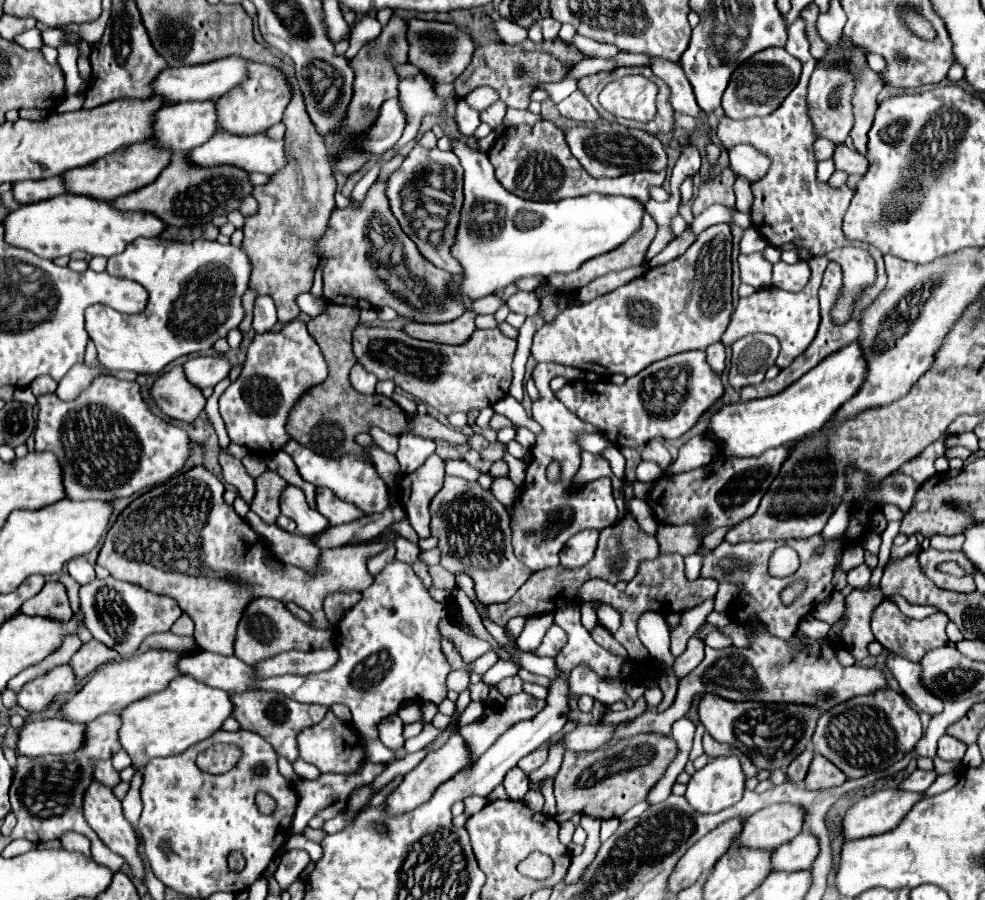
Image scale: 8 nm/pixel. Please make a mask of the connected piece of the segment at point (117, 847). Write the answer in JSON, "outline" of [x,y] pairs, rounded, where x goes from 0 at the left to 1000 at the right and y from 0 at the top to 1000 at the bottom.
{"outline":[[[94,869],[90,873],[90,880],[86,882],[86,889],[84,889],[84,904],[86,904],[86,911],[88,916],[96,922],[96,927],[103,931],[103,936],[115,944],[117,949],[121,949],[133,964],[133,973],[141,980],[147,982],[147,973],[149,973],[149,967],[147,967],[147,958],[143,956],[143,949],[141,949],[141,933],[139,933],[139,927],[135,922],[135,918],[127,911],[125,907],[125,900],[123,900],[123,889],[117,887],[115,878],[101,871],[101,869]]]}

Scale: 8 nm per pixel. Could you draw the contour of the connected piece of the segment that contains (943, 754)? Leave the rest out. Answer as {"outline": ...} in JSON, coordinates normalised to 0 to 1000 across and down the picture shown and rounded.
{"outline":[[[957,818],[953,822],[953,831],[951,831],[951,840],[957,844],[968,844],[968,847],[976,847],[980,840],[982,829],[976,827],[974,822],[968,822],[965,818]]]}

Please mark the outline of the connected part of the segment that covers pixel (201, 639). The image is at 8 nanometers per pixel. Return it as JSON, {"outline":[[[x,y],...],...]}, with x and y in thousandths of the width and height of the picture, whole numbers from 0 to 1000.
{"outline":[[[198,518],[178,527],[170,536],[137,553],[109,589],[98,627],[109,631],[119,644],[133,644],[180,667],[184,678],[198,691],[198,711],[204,722],[224,729],[237,729],[237,711],[245,676],[257,664],[275,664],[299,669],[316,682],[316,696],[334,700],[328,680],[328,664],[334,658],[371,656],[379,640],[373,636],[373,620],[391,609],[391,602],[364,607],[344,607],[326,611],[324,631],[317,640],[297,629],[275,631],[267,627],[271,609],[253,582],[239,573],[237,562],[226,558],[224,533]]]}

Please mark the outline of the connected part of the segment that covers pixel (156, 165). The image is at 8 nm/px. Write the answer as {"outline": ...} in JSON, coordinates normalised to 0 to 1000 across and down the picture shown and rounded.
{"outline":[[[143,158],[143,160],[133,160],[131,164],[119,167],[103,178],[96,178],[90,184],[84,187],[74,187],[70,191],[64,191],[64,204],[66,204],[66,213],[68,216],[84,216],[96,222],[107,222],[113,224],[125,216],[137,213],[149,204],[153,204],[155,200],[159,200],[159,196],[163,193],[163,189],[172,182],[174,178],[174,169],[165,167],[161,162],[157,162],[155,158]]]}

